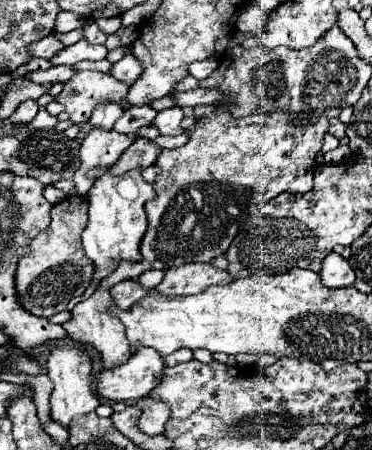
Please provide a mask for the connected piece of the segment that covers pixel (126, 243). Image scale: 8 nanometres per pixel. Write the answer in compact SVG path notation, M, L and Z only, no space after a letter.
M134 169L122 177L112 177L110 173L104 173L88 191L90 219L86 229L82 231L82 243L84 243L86 255L94 261L96 285L106 275L110 275L120 261L142 261L140 241L148 227L148 217L144 211L144 201L148 197L154 197L154 189L152 189L152 183L146 183L140 177L140 169Z

